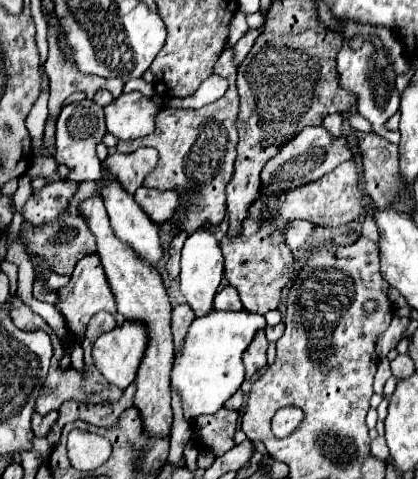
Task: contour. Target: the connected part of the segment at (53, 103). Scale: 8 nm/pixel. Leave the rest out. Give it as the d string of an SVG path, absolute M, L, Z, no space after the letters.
M49 30L49 58L45 64L45 72L51 80L51 98L49 98L49 116L57 118L61 104L65 102L67 96L73 92L85 90L87 96L91 98L99 88L111 90L111 94L117 98L123 92L123 82L121 80L101 80L101 78L89 78L77 70L73 62L61 62L61 54L57 54L57 46L53 46L53 30Z

